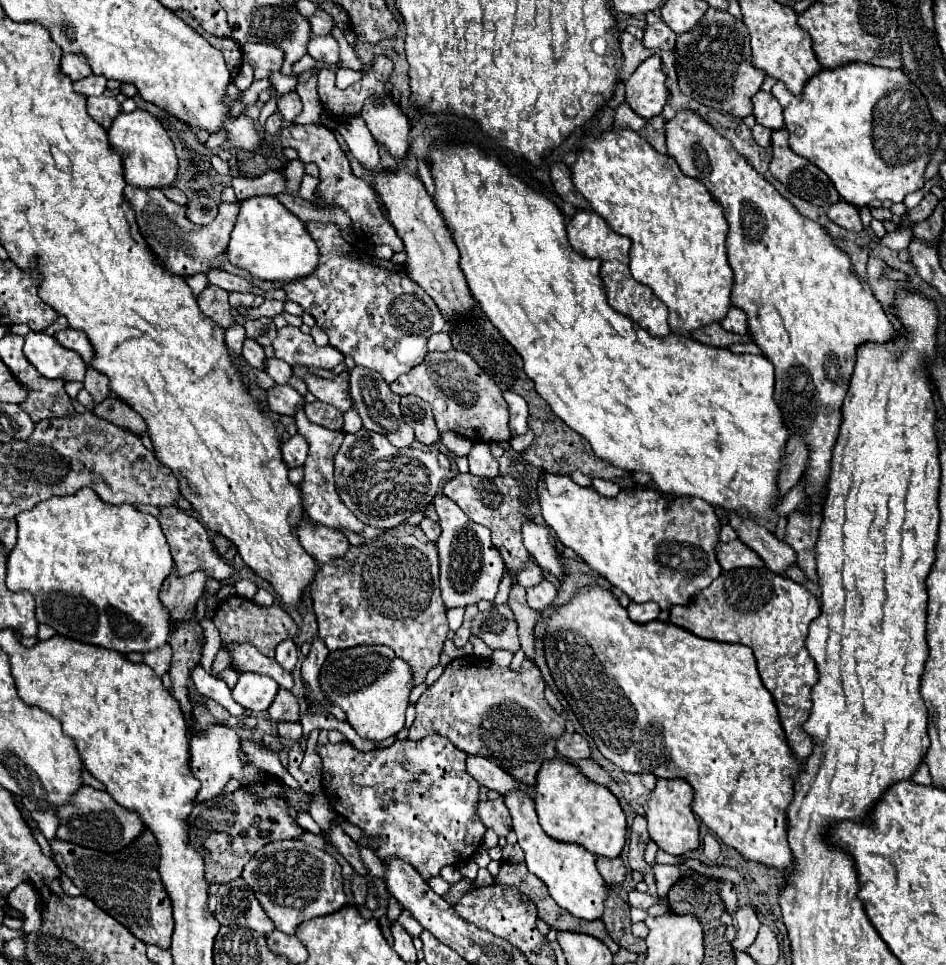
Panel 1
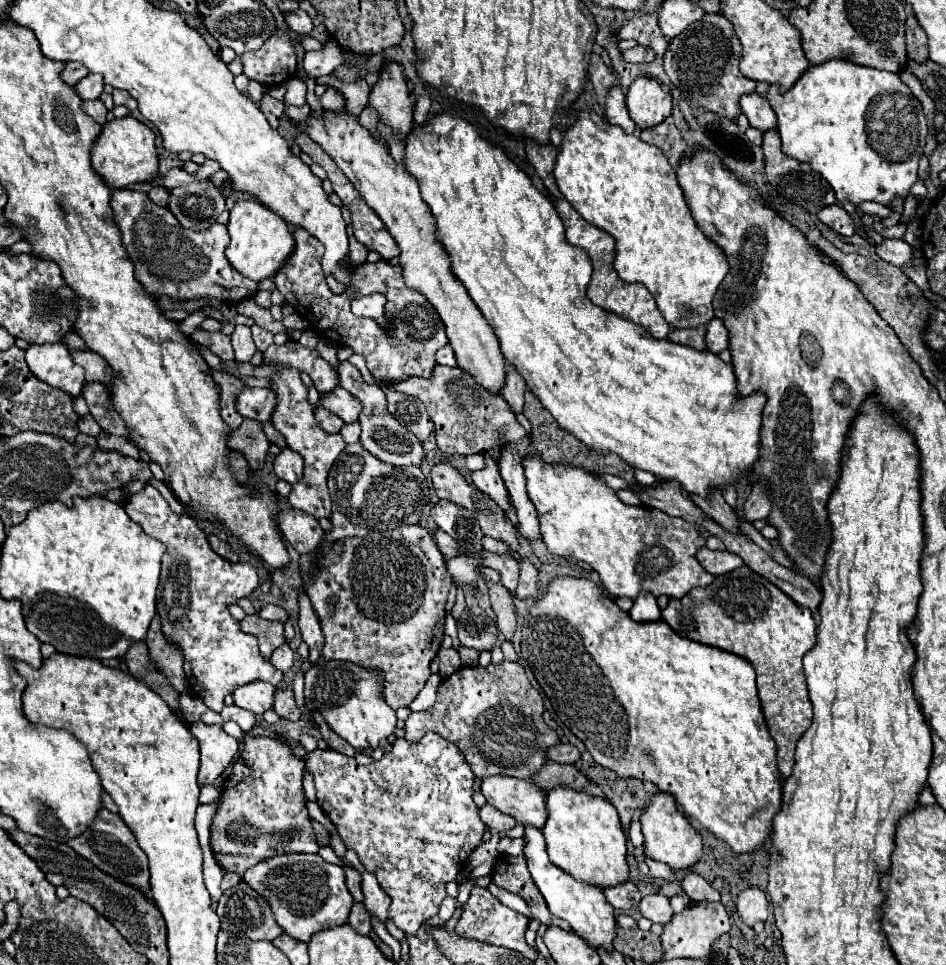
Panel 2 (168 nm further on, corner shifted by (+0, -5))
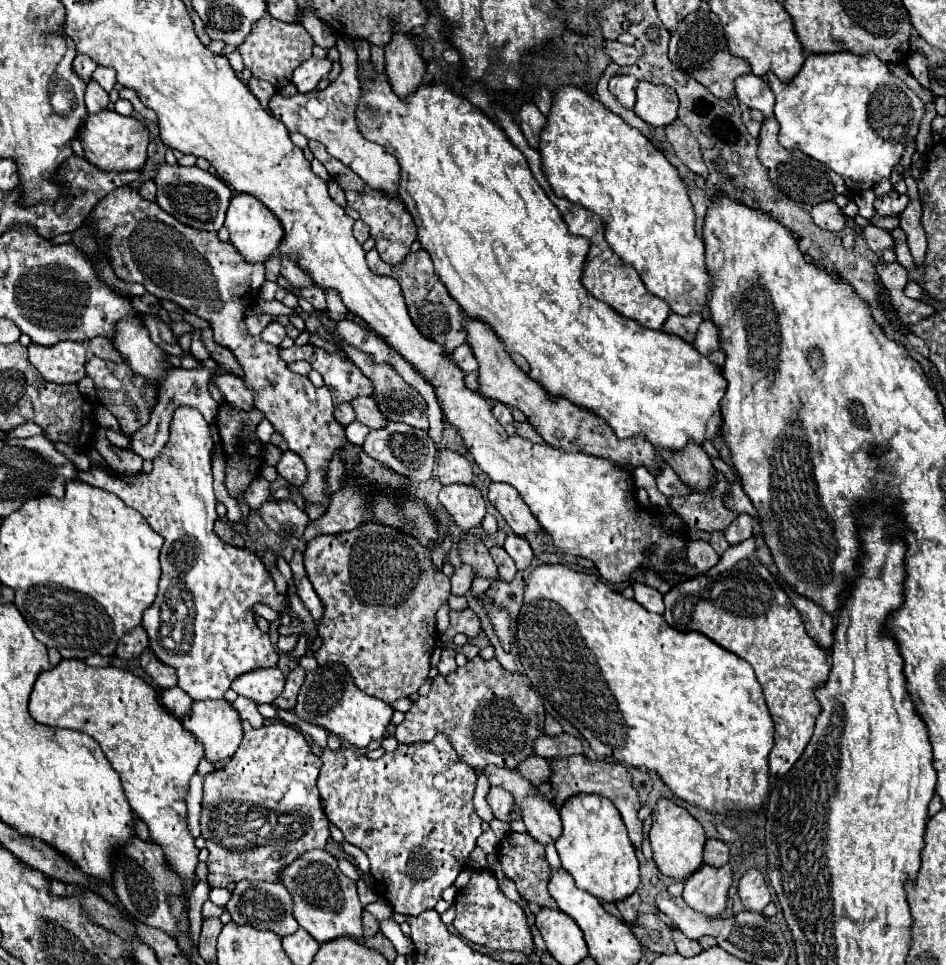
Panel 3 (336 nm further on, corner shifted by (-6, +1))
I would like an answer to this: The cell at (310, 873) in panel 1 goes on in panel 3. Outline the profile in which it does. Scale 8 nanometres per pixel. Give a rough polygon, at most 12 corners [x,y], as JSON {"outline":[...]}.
{"outline":[[326,850],[282,868],[296,922],[316,940],[362,940],[356,882]]}

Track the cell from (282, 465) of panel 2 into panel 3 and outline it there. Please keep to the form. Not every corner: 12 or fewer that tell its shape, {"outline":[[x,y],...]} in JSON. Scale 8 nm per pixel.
{"outline":[[290,450],[282,454],[276,470],[296,488],[308,476],[304,460]]}

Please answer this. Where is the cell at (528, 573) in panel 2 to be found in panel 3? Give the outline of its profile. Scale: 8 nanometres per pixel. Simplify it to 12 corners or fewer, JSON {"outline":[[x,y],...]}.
{"outline":[[510,534],[504,550],[520,572],[528,570],[534,552],[526,538]]}

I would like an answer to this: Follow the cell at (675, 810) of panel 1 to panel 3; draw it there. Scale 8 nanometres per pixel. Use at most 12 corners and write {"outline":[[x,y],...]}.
{"outline":[[668,798],[650,838],[660,872],[682,880],[704,862],[704,828]]}

